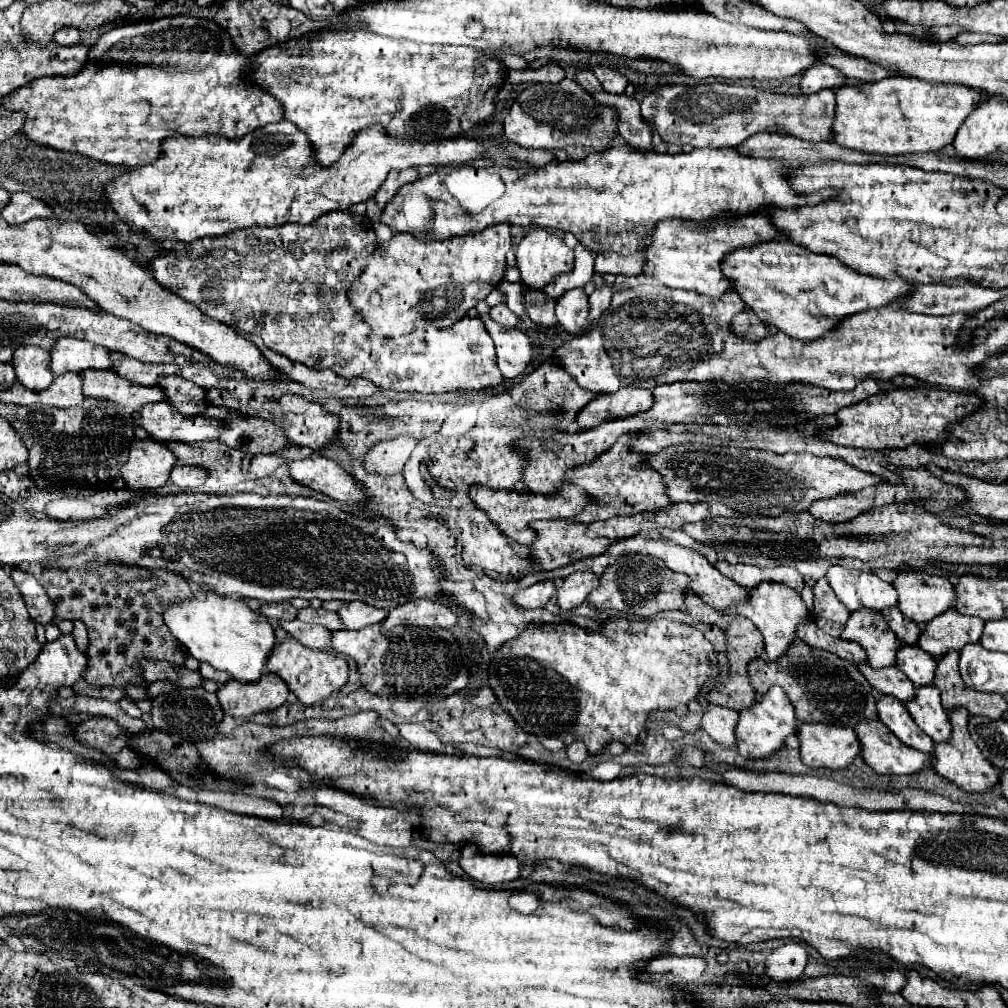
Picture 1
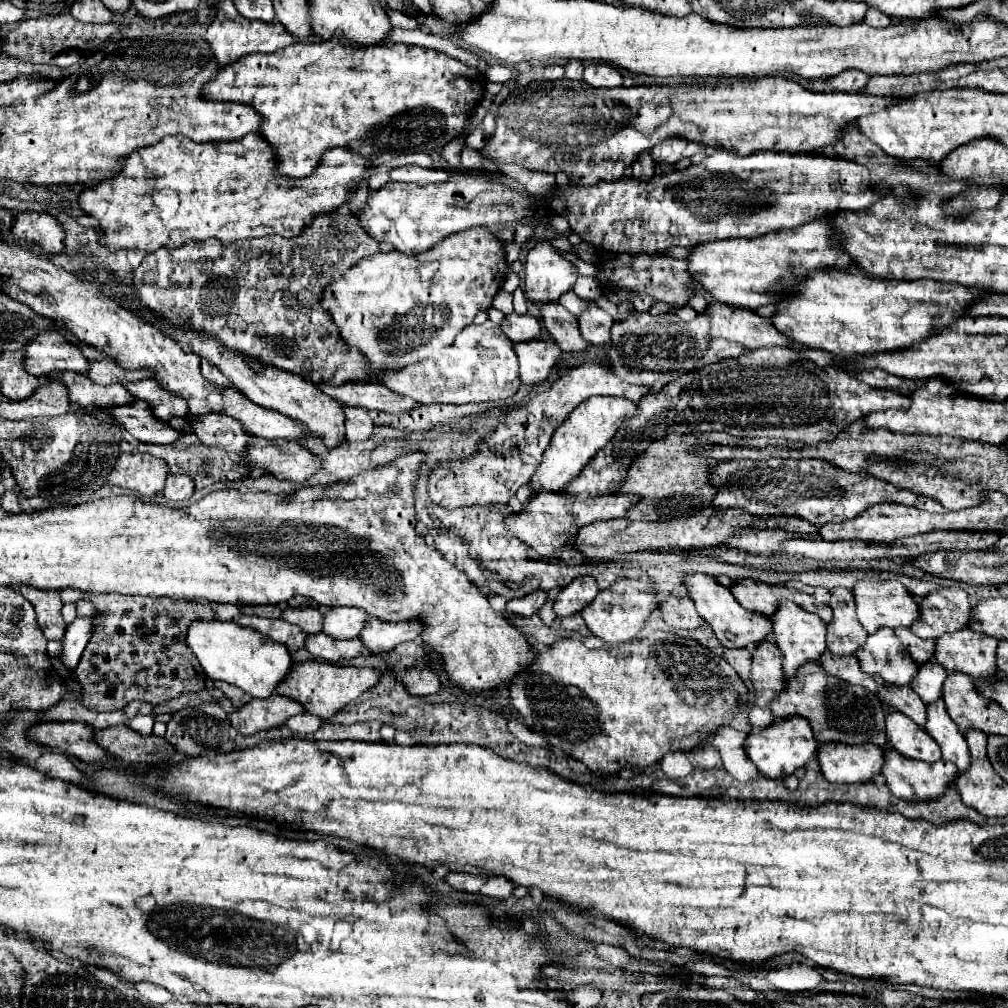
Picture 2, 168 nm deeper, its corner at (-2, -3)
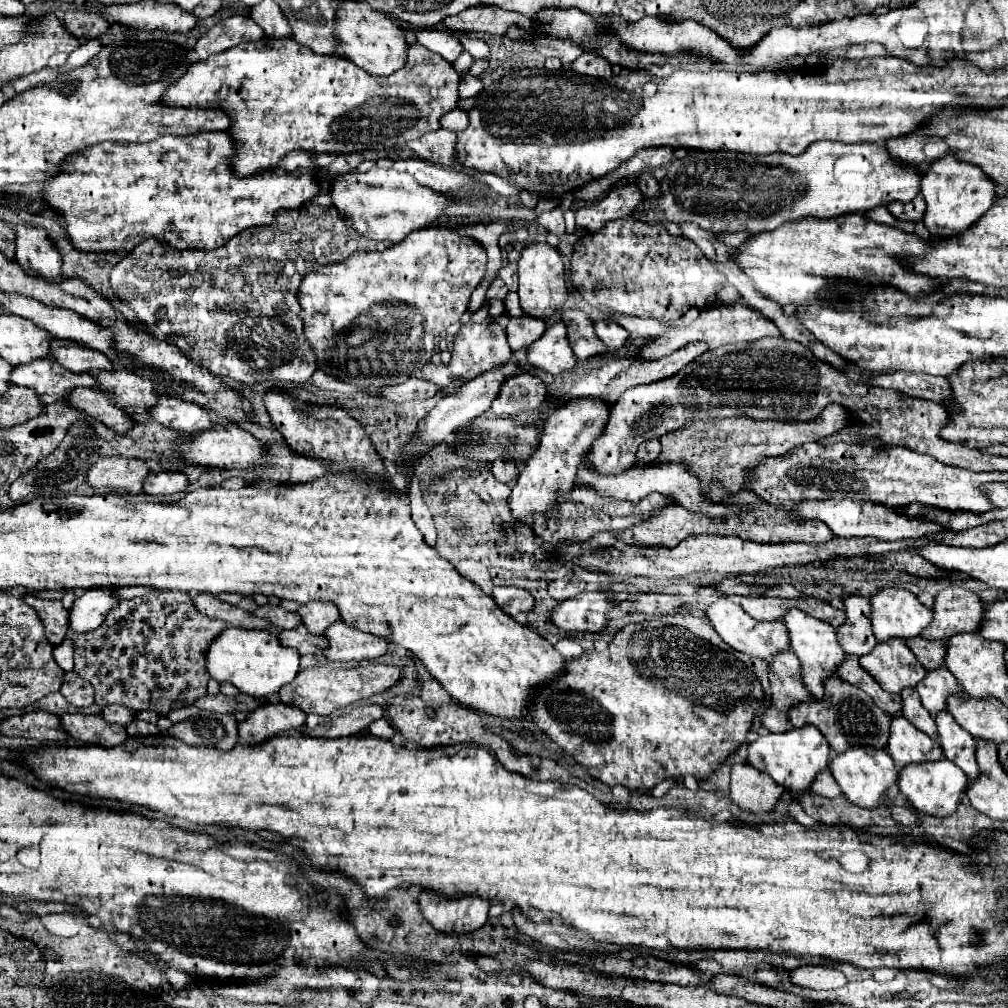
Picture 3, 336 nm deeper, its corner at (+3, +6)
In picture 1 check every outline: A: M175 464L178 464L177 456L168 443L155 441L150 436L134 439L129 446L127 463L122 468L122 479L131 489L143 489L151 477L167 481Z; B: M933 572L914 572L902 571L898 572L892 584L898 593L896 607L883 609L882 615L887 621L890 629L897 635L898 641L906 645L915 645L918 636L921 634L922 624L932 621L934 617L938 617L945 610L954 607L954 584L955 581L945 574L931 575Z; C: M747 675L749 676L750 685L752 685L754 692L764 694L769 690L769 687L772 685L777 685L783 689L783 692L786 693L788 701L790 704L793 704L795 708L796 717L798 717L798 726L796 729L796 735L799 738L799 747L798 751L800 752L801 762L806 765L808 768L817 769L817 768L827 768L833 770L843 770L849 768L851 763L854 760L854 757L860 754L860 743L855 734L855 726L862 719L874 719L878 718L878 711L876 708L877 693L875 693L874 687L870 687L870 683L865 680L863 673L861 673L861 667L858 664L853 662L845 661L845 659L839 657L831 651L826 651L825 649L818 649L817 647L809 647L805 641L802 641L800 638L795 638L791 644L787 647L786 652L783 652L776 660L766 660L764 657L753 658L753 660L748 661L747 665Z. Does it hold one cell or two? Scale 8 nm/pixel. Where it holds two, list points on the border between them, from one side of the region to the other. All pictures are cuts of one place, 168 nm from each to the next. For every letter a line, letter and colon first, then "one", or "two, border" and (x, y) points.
A: one
B: two, border (896, 607), (909, 619), (914, 620), (920, 625)
C: two, border (798, 722), (819, 721), (853, 728)

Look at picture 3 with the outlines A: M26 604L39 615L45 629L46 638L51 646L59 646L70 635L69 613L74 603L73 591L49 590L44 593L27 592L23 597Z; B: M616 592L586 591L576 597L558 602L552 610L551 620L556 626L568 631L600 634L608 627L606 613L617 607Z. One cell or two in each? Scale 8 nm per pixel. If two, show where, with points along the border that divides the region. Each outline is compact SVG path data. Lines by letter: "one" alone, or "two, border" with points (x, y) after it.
A: two, border (35, 592), (37, 596), (55, 598), (65, 609)
B: one

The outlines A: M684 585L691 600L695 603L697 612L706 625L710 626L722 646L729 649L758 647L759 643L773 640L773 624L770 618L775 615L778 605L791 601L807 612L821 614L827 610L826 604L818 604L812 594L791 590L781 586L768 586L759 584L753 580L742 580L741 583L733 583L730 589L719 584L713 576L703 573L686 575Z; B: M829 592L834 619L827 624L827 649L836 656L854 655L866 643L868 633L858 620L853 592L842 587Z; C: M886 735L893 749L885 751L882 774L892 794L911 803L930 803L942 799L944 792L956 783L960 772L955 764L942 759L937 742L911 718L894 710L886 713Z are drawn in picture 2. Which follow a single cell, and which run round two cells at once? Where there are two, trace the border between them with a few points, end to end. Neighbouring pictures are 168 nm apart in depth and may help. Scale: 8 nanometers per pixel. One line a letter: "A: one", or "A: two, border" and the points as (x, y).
A: two, border (730, 589), (732, 595), (745, 608), (769, 618)
B: one
C: two, border (893, 749), (907, 758), (919, 759), (924, 762), (933, 762), (941, 759)

